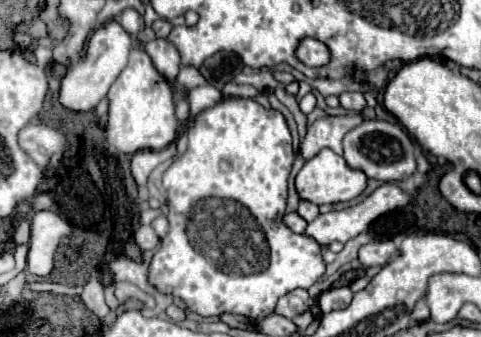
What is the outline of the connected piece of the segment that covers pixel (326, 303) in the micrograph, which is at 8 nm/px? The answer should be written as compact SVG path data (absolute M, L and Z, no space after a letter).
M344 286L344 288L332 288L332 290L322 292L318 302L320 302L322 314L328 314L332 310L346 308L350 304L350 298L352 298L352 290L348 286Z

